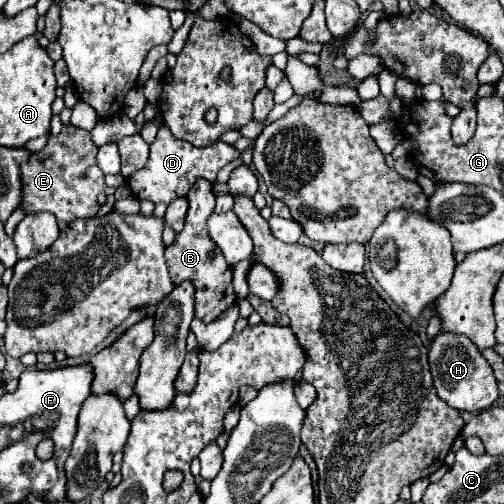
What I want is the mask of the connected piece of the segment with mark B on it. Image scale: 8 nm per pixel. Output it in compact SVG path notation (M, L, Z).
M196 181L192 189L186 195L188 199L188 215L184 229L176 235L176 241L166 247L166 265L170 271L170 277L174 283L182 283L184 279L190 279L196 287L196 317L204 323L214 321L218 315L222 315L234 301L234 289L232 289L232 267L226 263L220 249L212 243L206 227L208 215L214 213L214 193L210 181Z

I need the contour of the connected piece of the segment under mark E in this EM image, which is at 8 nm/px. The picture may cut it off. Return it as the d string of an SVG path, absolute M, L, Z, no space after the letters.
M62 125L58 135L50 135L44 151L34 153L30 161L20 165L22 177L22 201L20 207L26 215L52 213L58 221L72 223L76 219L88 219L98 213L98 195L115 193L116 189L104 183L104 173L96 165L98 147L94 145L90 131L74 125Z

